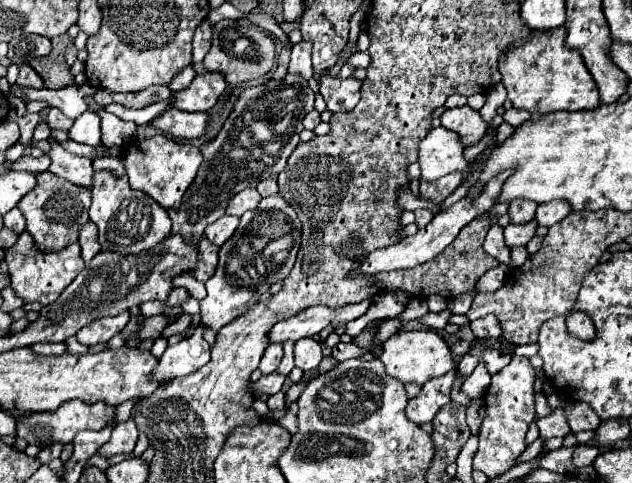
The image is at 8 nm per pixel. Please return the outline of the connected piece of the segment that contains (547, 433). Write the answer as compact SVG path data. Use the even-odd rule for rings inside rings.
M556 410L546 418L536 418L536 424L538 424L538 430L540 430L540 438L544 438L544 440L554 438L554 436L564 438L564 436L570 434L564 410Z

